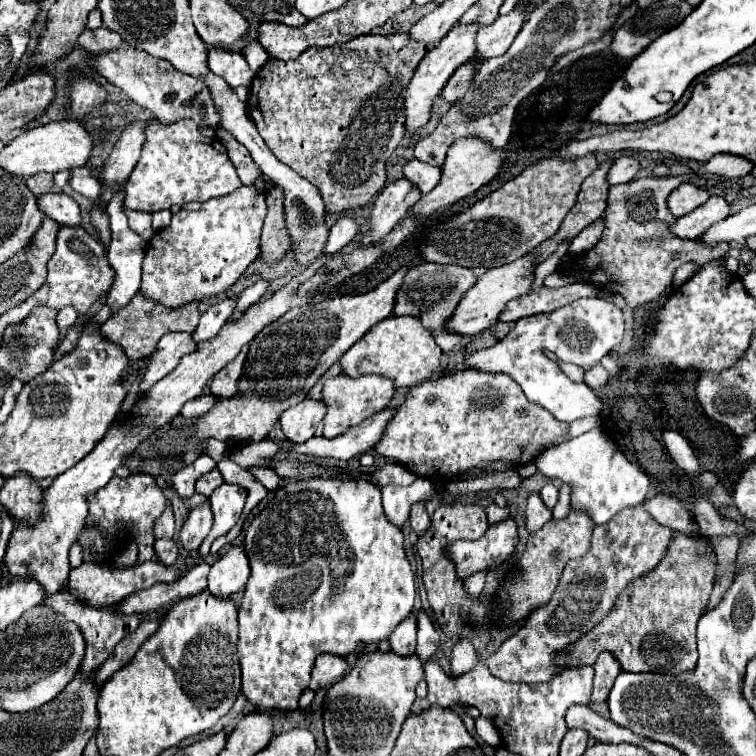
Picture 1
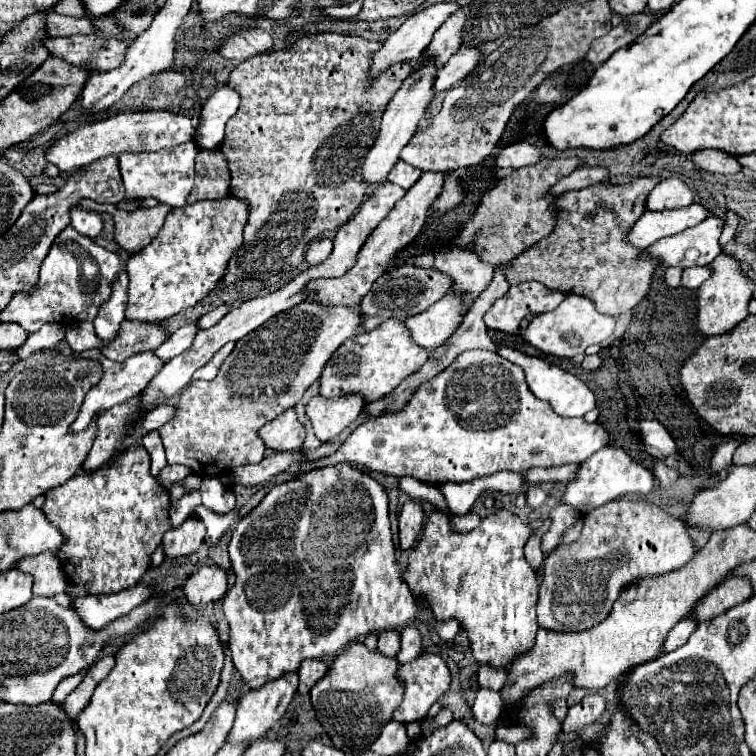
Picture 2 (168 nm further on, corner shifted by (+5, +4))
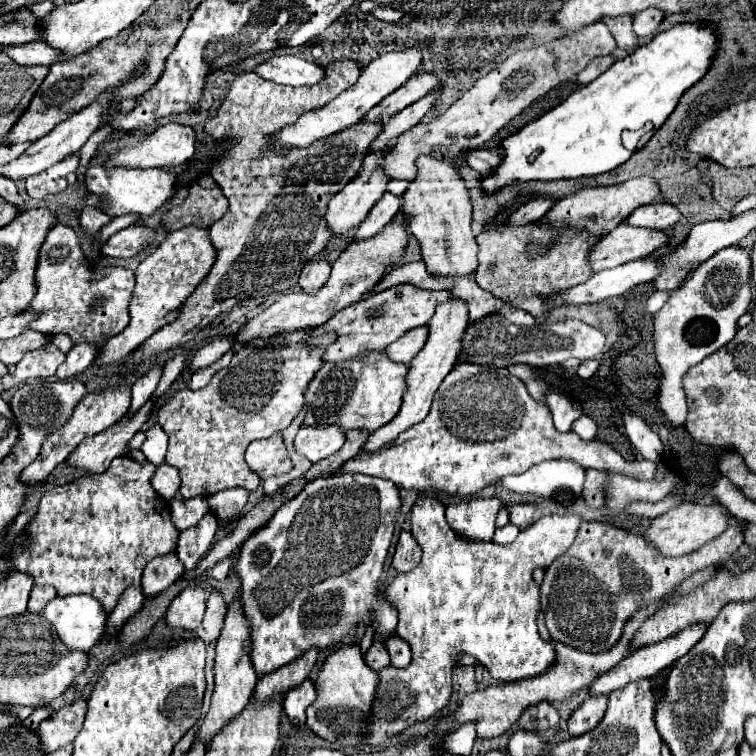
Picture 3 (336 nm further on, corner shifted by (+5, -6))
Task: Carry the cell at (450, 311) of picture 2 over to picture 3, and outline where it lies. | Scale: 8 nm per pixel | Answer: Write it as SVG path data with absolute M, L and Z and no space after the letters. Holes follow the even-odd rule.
M419 326L415 330L405 332L395 344L387 346L387 356L391 356L391 360L395 362L403 362L409 364L413 360L413 356L423 348L423 344L427 342L429 336L429 326Z

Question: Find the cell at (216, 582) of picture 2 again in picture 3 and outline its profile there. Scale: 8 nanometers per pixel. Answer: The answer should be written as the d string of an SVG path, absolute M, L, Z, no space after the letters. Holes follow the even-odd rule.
M201 586L185 588L171 602L167 610L167 622L171 624L171 628L197 630L205 616L205 604L207 600L205 600L205 592Z

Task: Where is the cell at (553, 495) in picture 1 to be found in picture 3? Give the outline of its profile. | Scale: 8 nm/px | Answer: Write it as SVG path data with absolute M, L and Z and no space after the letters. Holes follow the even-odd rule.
M517 504L511 508L511 522L519 528L527 526L533 518L533 512L535 512L535 504Z

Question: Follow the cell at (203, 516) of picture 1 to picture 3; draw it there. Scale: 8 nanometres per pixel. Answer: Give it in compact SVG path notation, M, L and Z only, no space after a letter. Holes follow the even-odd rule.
M175 552L157 556L147 564L143 572L141 588L145 590L145 596L157 596L165 588L169 588L173 582L177 582L183 572L185 572L183 562L179 562L179 556Z

